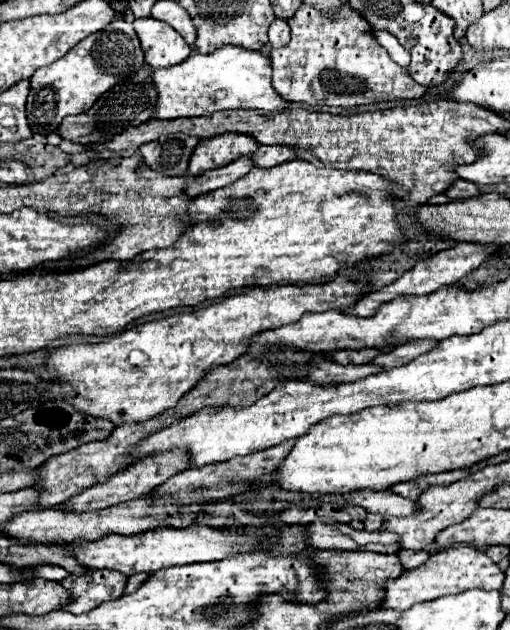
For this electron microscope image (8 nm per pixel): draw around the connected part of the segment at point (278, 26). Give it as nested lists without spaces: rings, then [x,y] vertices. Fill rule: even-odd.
[[[276,18],[272,24],[270,24],[270,30],[268,30],[268,40],[274,48],[280,48],[284,44],[288,44],[290,40],[290,28],[288,28],[288,22],[284,18]]]

